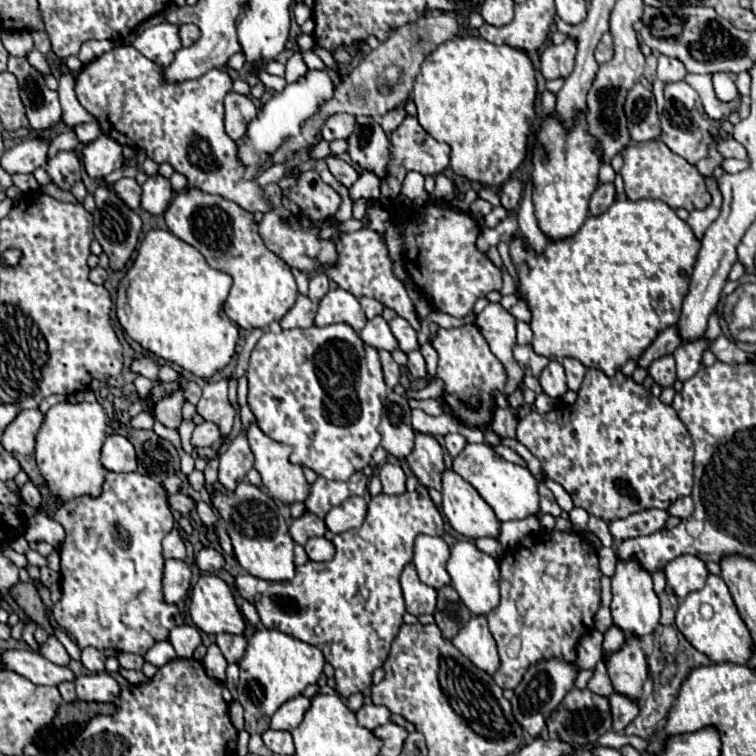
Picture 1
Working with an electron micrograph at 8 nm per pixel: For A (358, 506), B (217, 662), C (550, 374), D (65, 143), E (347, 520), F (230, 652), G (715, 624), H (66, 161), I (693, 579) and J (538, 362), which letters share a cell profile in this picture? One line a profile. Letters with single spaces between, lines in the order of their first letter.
A E
B
C
D
F
G
H
I
J

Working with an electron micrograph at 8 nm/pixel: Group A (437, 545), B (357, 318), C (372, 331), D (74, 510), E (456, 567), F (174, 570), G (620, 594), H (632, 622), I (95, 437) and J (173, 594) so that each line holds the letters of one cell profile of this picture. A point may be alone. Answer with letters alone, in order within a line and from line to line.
A
B
C
D
E
F J
G H
I

